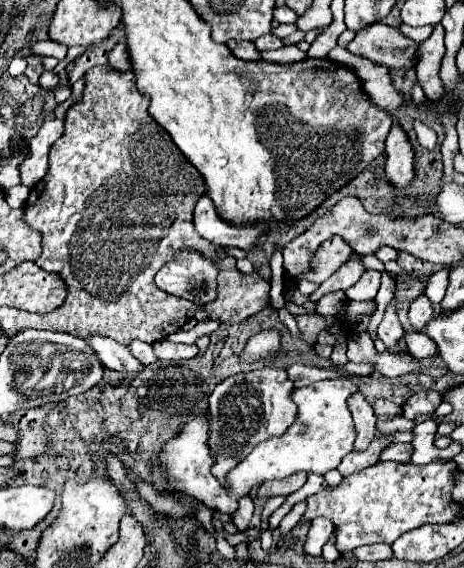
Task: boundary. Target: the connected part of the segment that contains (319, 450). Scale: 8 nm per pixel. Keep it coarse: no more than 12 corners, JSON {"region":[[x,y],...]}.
{"region":[[324,379],[292,389],[296,421],[222,485],[204,411],[164,441],[168,489],[234,515],[262,481],[324,475],[354,449],[346,399]]}

